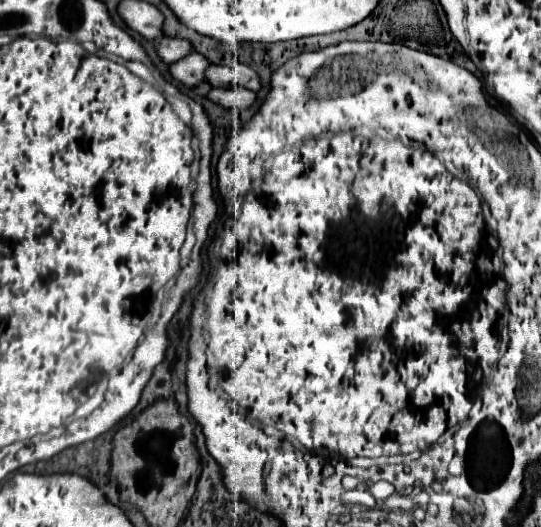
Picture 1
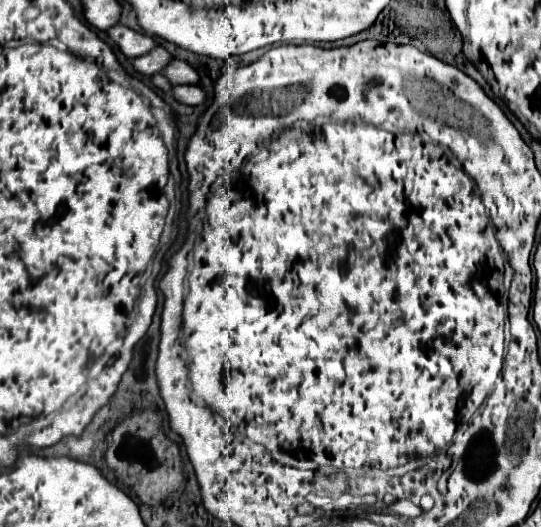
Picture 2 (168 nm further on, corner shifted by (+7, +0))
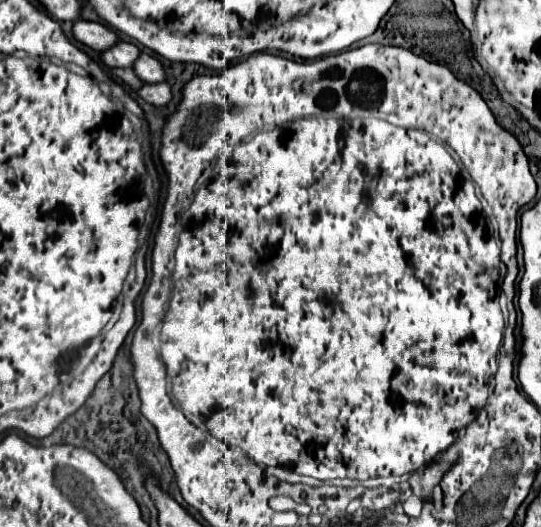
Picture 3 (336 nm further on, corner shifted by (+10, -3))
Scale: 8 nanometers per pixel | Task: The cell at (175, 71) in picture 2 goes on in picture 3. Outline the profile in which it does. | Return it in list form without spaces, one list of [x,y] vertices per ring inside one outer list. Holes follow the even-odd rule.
[[[145,53],[135,61],[133,71],[145,83],[161,83],[161,81],[165,81],[165,69],[163,69],[163,65],[155,57],[145,55]]]

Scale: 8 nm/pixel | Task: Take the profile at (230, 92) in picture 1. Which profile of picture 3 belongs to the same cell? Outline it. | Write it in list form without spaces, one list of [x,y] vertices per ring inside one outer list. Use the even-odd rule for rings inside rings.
[[[155,83],[155,85],[145,85],[139,95],[153,103],[153,105],[167,105],[171,99],[173,99],[173,93],[171,93],[171,85],[169,83]]]

